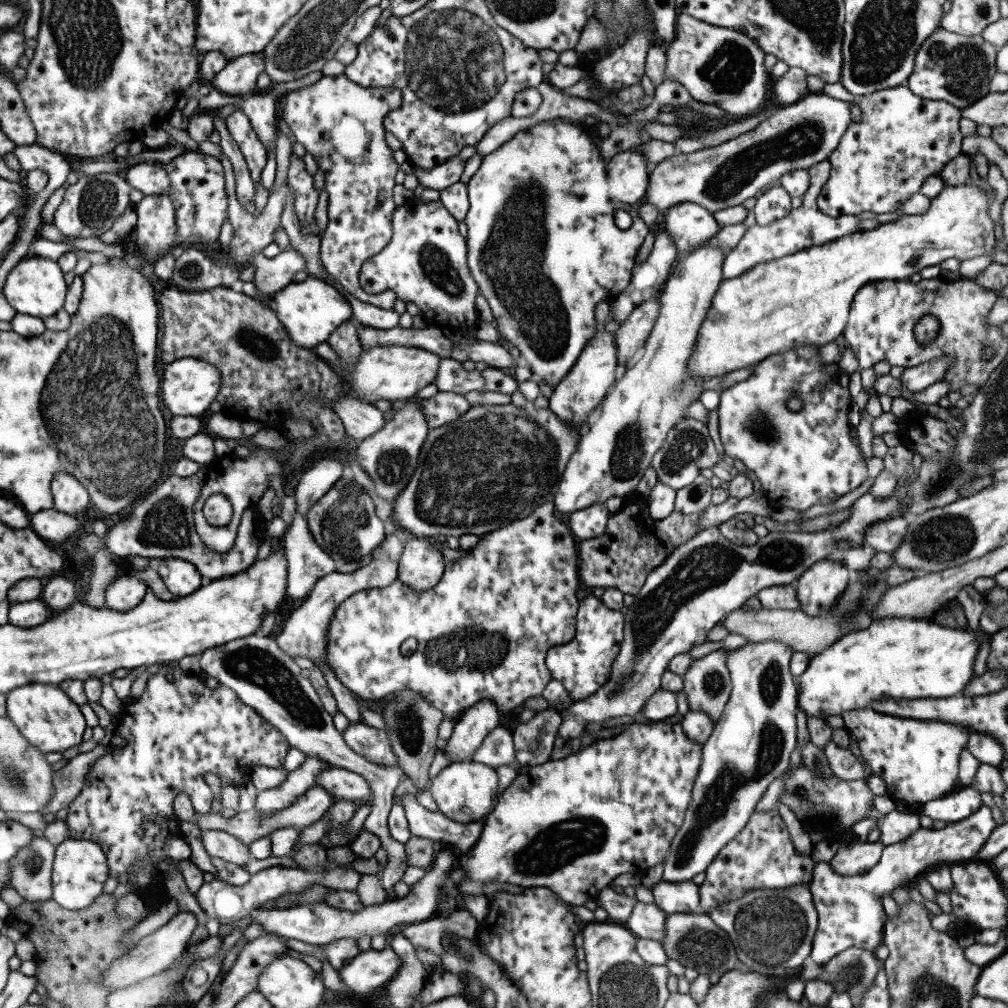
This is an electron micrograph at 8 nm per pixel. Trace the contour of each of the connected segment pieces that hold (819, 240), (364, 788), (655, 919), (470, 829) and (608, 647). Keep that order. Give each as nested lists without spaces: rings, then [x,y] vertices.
[[[823,160],[806,169],[808,172],[808,187],[801,197],[802,203],[795,209],[790,209],[787,215],[767,226],[753,225],[741,235],[739,242],[724,256],[722,260],[722,276],[725,279],[735,278],[761,262],[772,261],[812,246],[821,246],[859,231],[857,215],[841,215],[831,218],[823,214],[816,205],[817,195],[827,180],[830,164]]]
[[[329,767],[317,773],[315,785],[325,788],[337,799],[360,803],[371,802],[371,788],[367,781],[354,772],[343,768]]]
[[[637,901],[623,925],[638,939],[661,941],[665,933],[663,922],[666,915],[667,913],[658,909],[655,903]]]
[[[414,794],[401,796],[401,807],[408,824],[410,836],[431,841],[444,841],[446,844],[455,845],[460,854],[468,850],[477,842],[481,828],[485,824],[487,814],[477,822],[458,824],[443,817],[439,812],[431,812],[415,802]]]
[[[593,596],[587,597],[579,602],[573,638],[547,649],[544,665],[550,677],[565,688],[572,702],[593,694],[608,678],[614,655],[619,652],[622,641],[622,618],[619,611],[605,607]]]

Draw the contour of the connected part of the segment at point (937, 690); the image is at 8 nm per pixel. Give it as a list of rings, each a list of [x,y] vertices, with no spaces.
[[[887,617],[880,618],[869,623],[869,626],[866,626],[864,629],[858,631],[851,631],[847,634],[839,637],[835,642],[832,642],[827,648],[824,648],[821,653],[817,653],[814,657],[811,657],[808,660],[807,668],[797,677],[795,680],[799,686],[798,693],[796,695],[796,705],[799,707],[799,710],[803,712],[806,716],[813,716],[819,720],[825,721],[828,716],[835,716],[844,713],[847,710],[853,710],[854,708],[870,708],[870,704],[874,700],[879,700],[882,698],[895,698],[895,699],[905,699],[913,700],[917,698],[945,698],[948,696],[953,696],[953,694],[960,694],[961,691],[965,688],[965,685],[968,684],[969,680],[975,676],[972,672],[972,662],[979,648],[979,639],[977,635],[973,633],[970,629],[959,629],[951,630],[951,628],[941,628],[937,624],[933,624],[929,619],[909,619]]]

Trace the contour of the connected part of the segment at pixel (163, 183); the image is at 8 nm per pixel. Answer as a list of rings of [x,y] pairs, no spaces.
[[[157,163],[133,164],[124,177],[132,184],[133,188],[144,195],[170,194],[169,179],[163,167]]]

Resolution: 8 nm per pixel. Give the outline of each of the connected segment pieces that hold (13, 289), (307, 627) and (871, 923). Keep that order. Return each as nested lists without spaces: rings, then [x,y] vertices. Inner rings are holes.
[[[34,255],[19,261],[10,270],[3,288],[11,306],[19,314],[29,314],[44,320],[64,310],[63,304],[68,299],[69,285],[66,274],[58,261]]]
[[[393,532],[384,537],[384,543],[373,547],[370,552],[370,561],[355,568],[351,572],[338,573],[336,570],[325,574],[314,582],[307,600],[303,601],[296,609],[294,609],[285,624],[282,631],[277,634],[274,641],[276,645],[291,658],[292,656],[306,656],[313,664],[321,670],[326,680],[327,688],[331,691],[331,696],[335,699],[336,710],[338,710],[348,722],[362,722],[359,706],[351,697],[351,691],[345,688],[339,680],[335,678],[332,668],[326,662],[326,643],[327,627],[337,605],[343,600],[361,590],[369,590],[373,588],[381,589],[389,586],[397,576],[398,560],[403,550],[404,538],[398,533]]]
[[[983,805],[971,816],[940,830],[914,826],[909,838],[884,846],[877,864],[862,875],[837,875],[825,862],[815,864],[808,887],[818,921],[809,958],[821,966],[851,946],[873,952],[881,944],[883,924],[887,919],[881,898],[890,895],[891,890],[895,888],[913,885],[917,877],[924,876],[933,867],[951,866],[973,860],[982,843],[989,838],[991,830],[996,826],[990,811]]]

